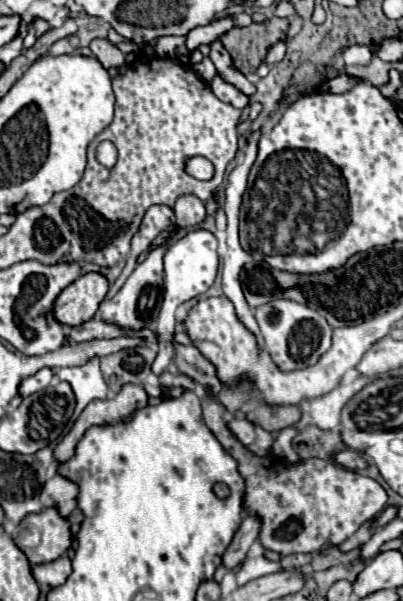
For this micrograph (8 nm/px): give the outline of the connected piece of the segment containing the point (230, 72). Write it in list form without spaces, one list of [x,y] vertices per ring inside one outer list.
[[[219,41],[211,43],[211,55],[209,57],[215,63],[217,73],[219,73],[219,77],[223,77],[223,81],[231,83],[233,87],[237,87],[245,95],[255,93],[255,87],[247,81],[247,77],[239,69],[235,69],[235,65],[231,61],[231,55],[225,51],[225,47]]]

